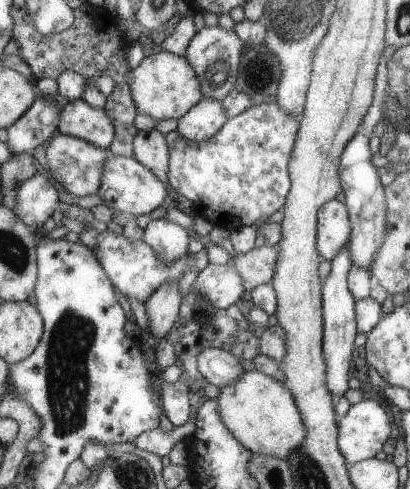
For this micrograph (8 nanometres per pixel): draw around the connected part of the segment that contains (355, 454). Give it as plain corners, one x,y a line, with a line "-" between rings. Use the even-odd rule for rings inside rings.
364,399
351,406
339,425
339,450
346,458
346,466
351,468
374,458
382,450
390,432
390,416
382,404

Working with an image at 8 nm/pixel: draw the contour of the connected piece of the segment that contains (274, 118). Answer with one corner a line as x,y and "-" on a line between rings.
262,102
227,120
217,135
198,142
186,140
174,130
166,134
169,149
169,185
194,203
197,215
206,217
214,226
238,229
256,225
271,217
285,203
291,191
290,159
298,139
300,116
284,112
276,102

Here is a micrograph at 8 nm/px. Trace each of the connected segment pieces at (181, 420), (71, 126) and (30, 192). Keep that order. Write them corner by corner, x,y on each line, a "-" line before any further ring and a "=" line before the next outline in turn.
183,380
174,384
164,383
161,401
163,409
166,410
164,415
174,427
180,427
190,420
192,396
=
86,100
72,101
60,114
59,133
91,141
100,148
111,149
116,139
116,124
106,108
94,108
=
42,172
24,182
18,190
18,206
14,212
24,224
42,231
42,226
59,210
60,192
56,184

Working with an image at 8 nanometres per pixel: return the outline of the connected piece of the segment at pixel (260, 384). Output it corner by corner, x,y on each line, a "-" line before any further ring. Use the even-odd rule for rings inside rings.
259,371
244,372
236,383
222,386
216,397
216,412
223,424
252,453
288,461
292,452
307,439
306,422
295,404
295,397
281,382

